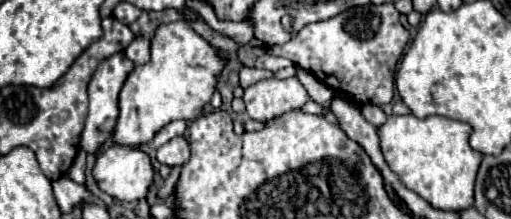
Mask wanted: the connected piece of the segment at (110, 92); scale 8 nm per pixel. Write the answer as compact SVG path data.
M118 52L118 54L106 58L104 62L98 64L98 70L94 72L92 82L88 86L90 110L88 110L88 118L86 118L82 140L80 140L80 148L86 154L96 154L102 148L102 144L112 136L114 126L116 126L116 120L118 120L118 112L120 112L118 110L118 94L120 94L120 88L122 88L126 76L132 72L132 68L134 68L134 62L128 60L124 56L124 52Z

